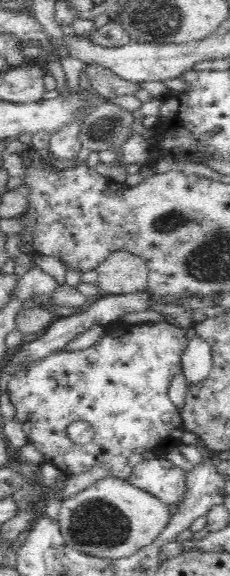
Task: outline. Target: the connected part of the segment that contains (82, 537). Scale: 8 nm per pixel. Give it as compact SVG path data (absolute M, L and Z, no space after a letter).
M107 476L66 498L62 497L58 522L65 544L97 558L122 559L152 544L170 522L168 505L129 481Z

